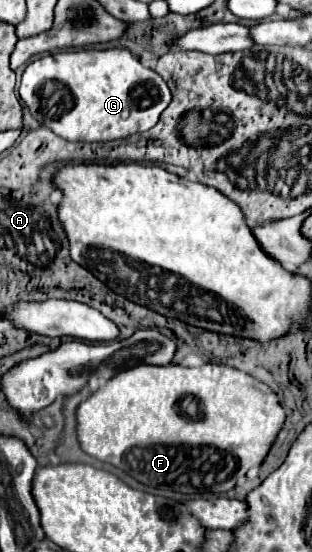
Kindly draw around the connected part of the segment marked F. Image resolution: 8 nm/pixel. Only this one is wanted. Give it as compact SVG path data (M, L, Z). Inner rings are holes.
M137 365L109 379L79 405L77 435L85 453L123 469L145 485L187 495L225 493L231 491L251 467L259 467L265 461L285 417L285 409L269 385L227 365Z

